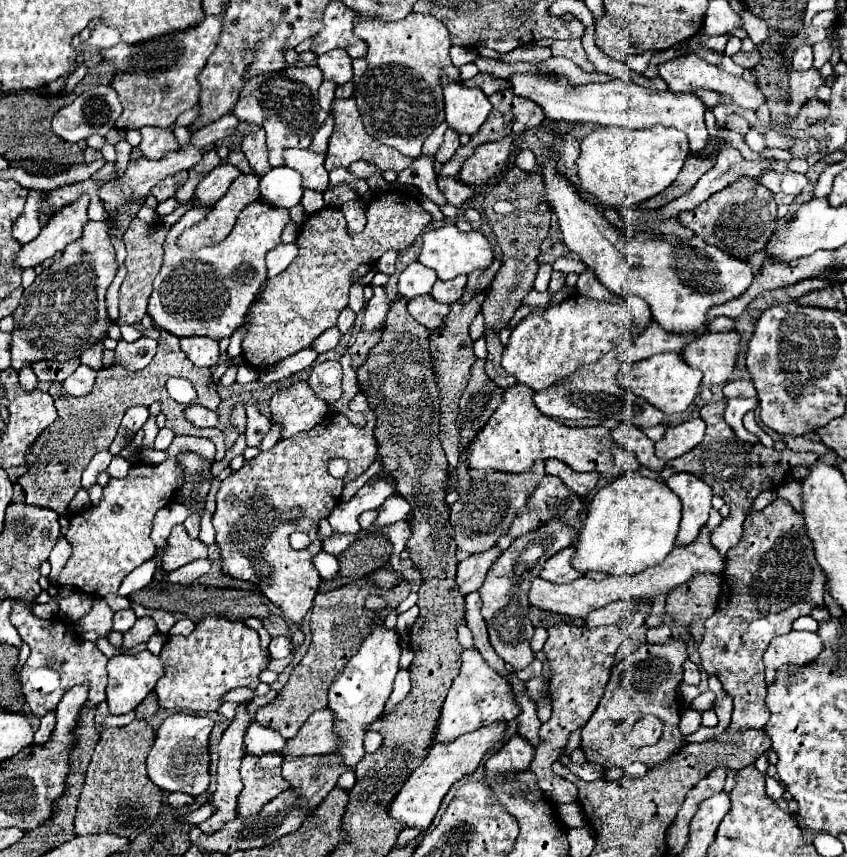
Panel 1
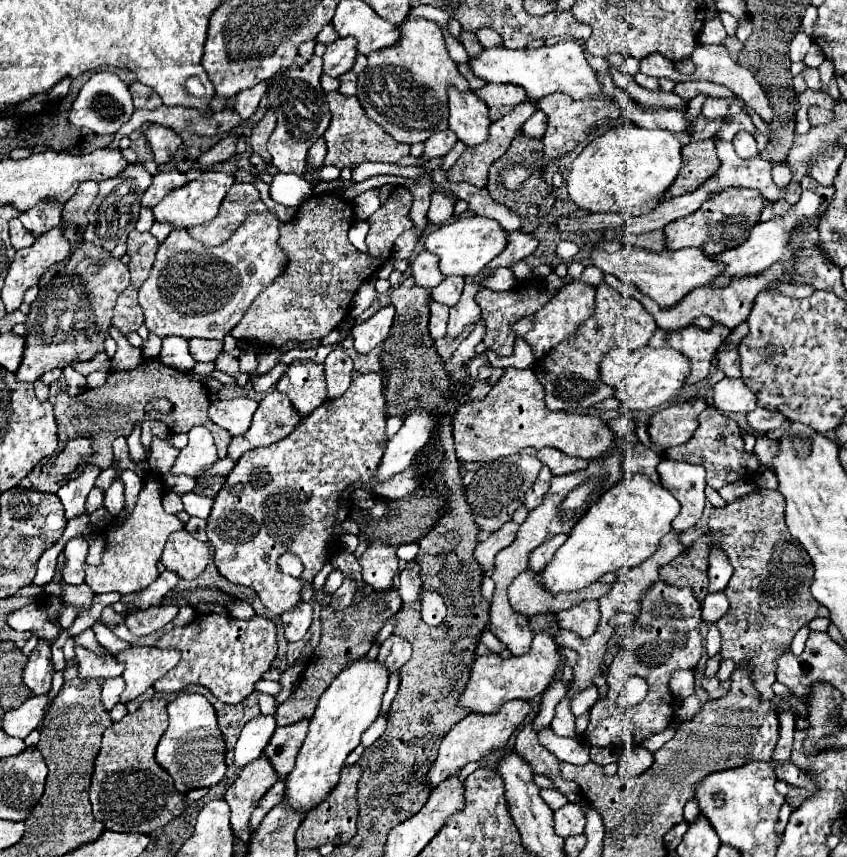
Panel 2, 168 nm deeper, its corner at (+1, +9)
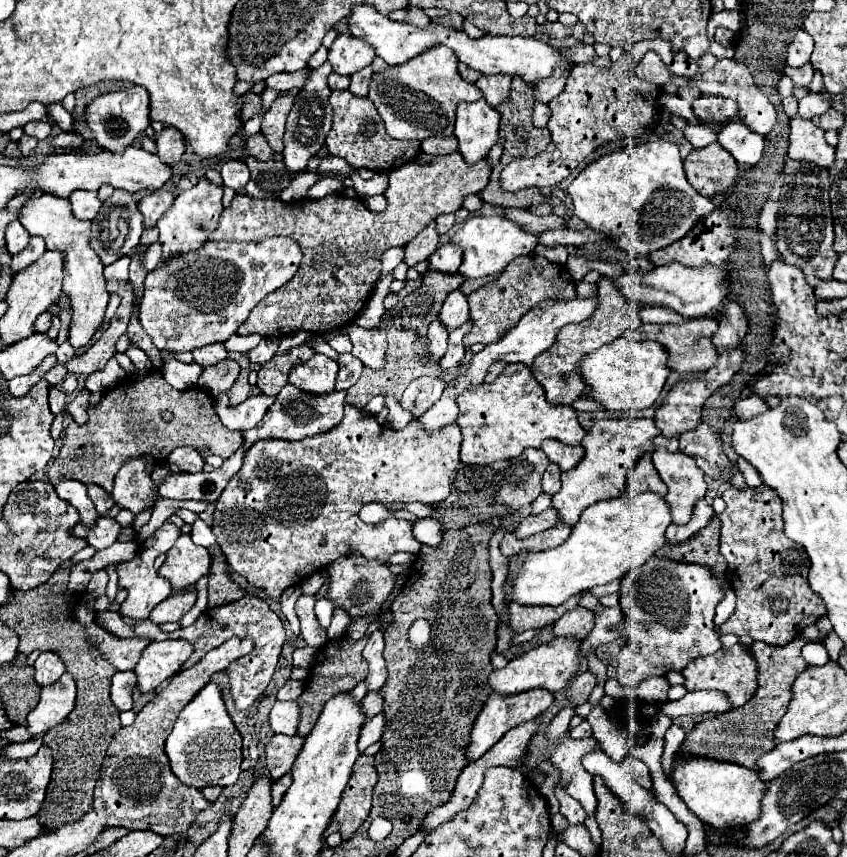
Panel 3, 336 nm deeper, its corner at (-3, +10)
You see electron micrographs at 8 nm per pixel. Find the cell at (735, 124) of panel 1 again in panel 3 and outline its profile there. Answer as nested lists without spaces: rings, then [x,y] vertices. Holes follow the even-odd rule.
[[[700,96],[692,102],[692,110],[702,122],[710,126],[718,126],[718,124],[724,124],[728,118],[736,116],[738,106],[734,100],[728,100],[728,98]]]

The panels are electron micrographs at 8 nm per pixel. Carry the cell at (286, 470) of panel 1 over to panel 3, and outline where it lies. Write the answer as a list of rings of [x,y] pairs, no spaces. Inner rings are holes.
[[[346,406],[344,420],[328,434],[296,442],[260,440],[252,444],[244,454],[240,472],[226,484],[222,496],[216,500],[212,524],[214,536],[226,554],[230,568],[256,588],[262,588],[272,600],[280,600],[288,586],[300,584],[336,558],[352,552],[382,562],[388,562],[398,550],[418,554],[420,542],[412,536],[412,522],[390,516],[378,524],[364,524],[358,518],[358,512],[370,502],[380,502],[390,510],[392,504],[446,500],[450,494],[450,474],[460,464],[460,444],[462,434],[456,422],[442,426],[436,432],[424,430],[418,420],[412,420],[402,430],[392,430],[390,426],[378,424],[374,416],[366,416],[362,410]]]

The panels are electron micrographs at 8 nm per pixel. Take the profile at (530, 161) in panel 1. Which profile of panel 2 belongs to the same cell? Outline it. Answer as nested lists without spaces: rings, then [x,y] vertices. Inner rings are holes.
[[[536,109],[536,113],[524,123],[522,131],[530,139],[542,139],[544,137],[544,131],[546,131],[546,115],[540,109]]]

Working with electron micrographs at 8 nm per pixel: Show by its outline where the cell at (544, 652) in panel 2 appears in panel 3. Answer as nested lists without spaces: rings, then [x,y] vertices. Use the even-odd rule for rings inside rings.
[[[562,636],[562,638],[554,638],[550,644],[542,644],[530,652],[526,652],[524,656],[510,660],[506,668],[502,670],[494,670],[490,674],[490,688],[498,694],[518,694],[524,690],[532,690],[532,688],[546,688],[550,692],[558,692],[562,688],[566,688],[570,684],[570,680],[574,678],[574,674],[578,672],[578,638],[574,636]]]

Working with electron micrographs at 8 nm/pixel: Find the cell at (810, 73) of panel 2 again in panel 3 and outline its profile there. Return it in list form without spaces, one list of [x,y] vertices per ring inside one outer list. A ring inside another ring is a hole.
[[[804,64],[802,68],[792,68],[792,66],[782,66],[782,74],[792,78],[792,82],[796,86],[808,86],[812,82],[812,76],[814,76],[814,70],[810,64]]]

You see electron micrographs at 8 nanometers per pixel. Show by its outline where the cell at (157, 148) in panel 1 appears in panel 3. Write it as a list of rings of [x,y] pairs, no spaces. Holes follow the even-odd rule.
[[[166,126],[162,130],[156,144],[158,144],[158,156],[168,166],[174,166],[176,162],[180,162],[184,150],[186,150],[186,142],[184,142],[182,132],[176,128],[170,128],[170,126]]]

